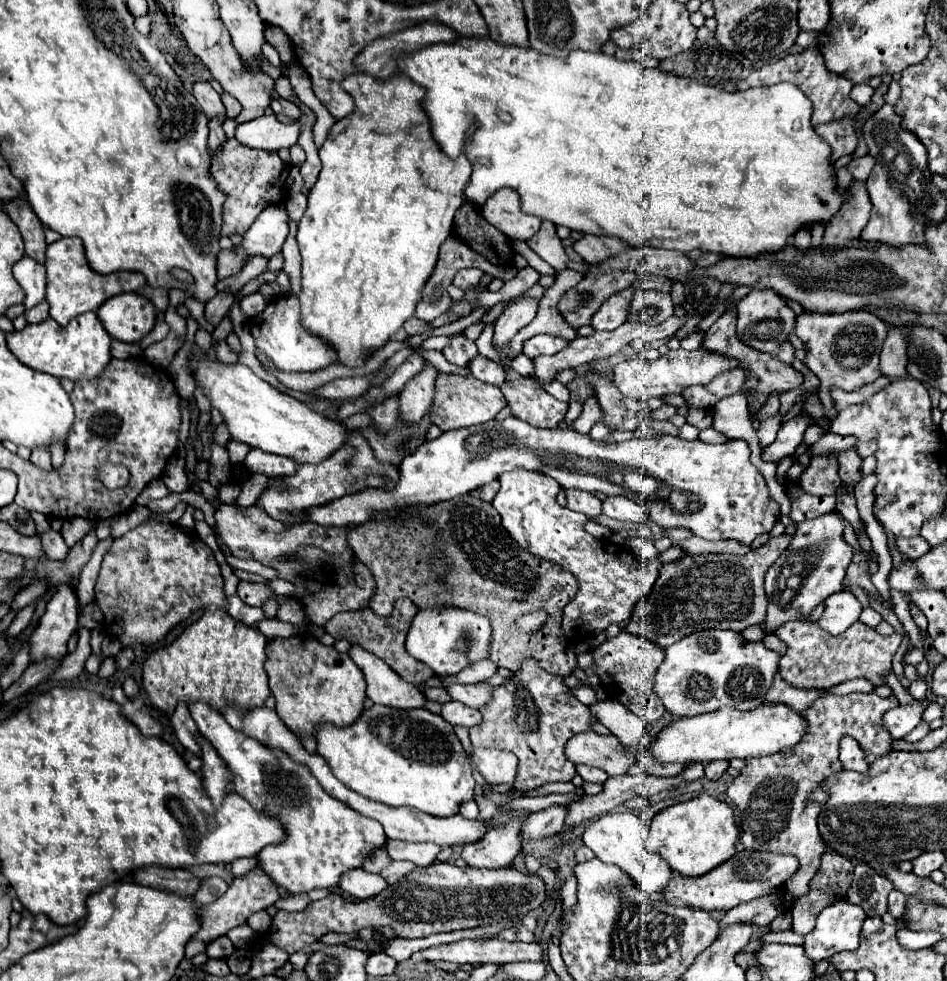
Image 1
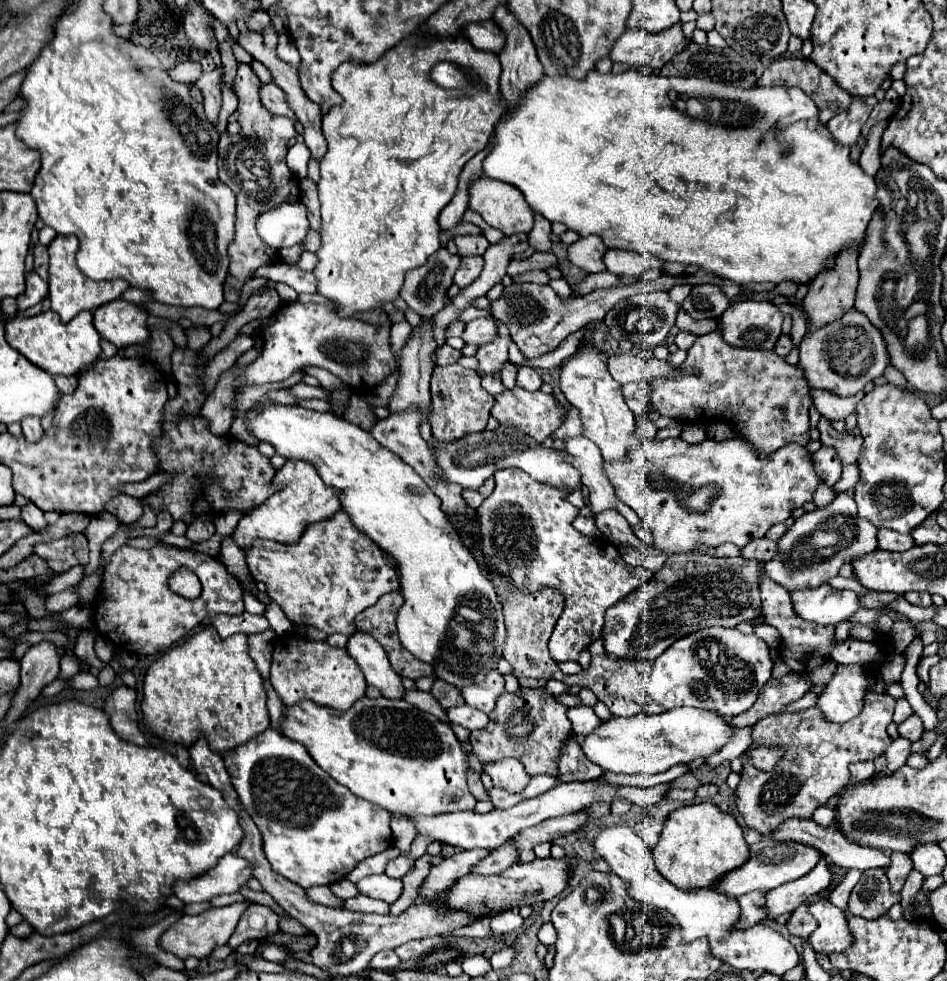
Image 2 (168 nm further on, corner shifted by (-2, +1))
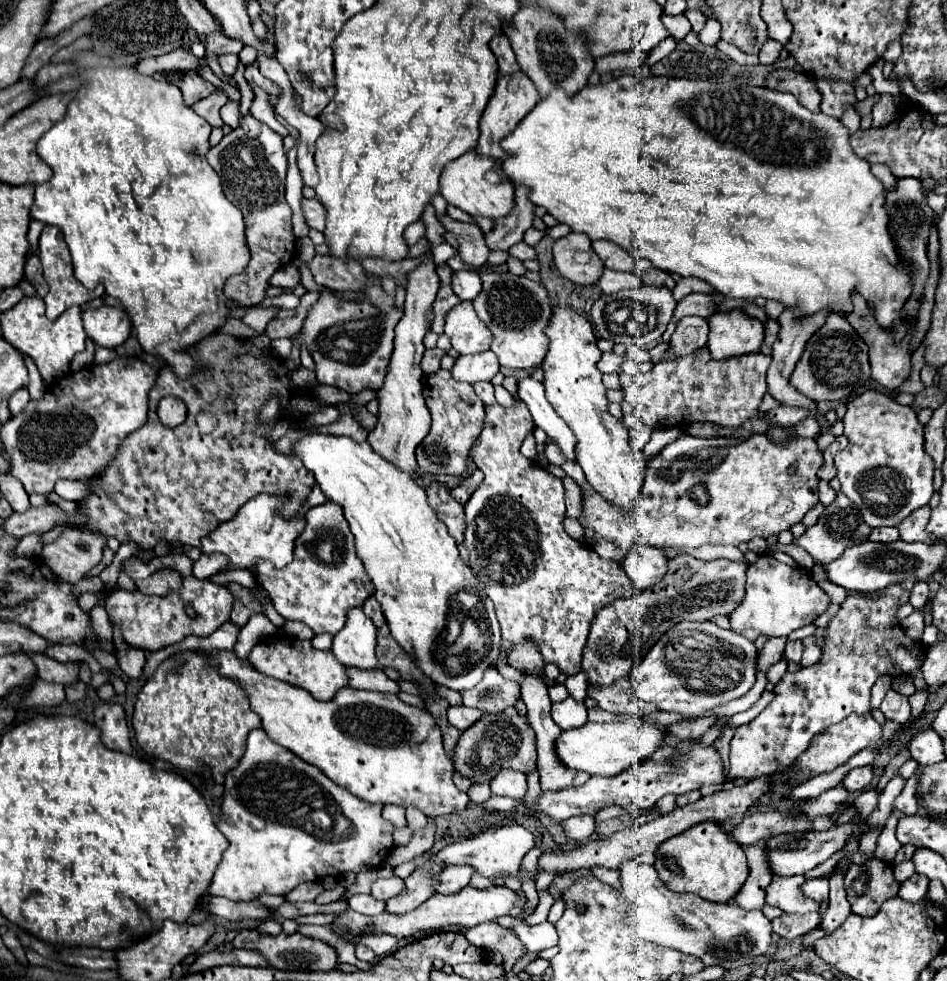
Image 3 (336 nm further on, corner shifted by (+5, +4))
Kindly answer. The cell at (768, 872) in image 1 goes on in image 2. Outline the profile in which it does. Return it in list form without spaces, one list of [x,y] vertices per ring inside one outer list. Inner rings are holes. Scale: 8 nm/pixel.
[[[761,838],[751,846],[749,862],[741,866],[741,870],[733,870],[733,874],[729,874],[729,878],[725,878],[725,882],[721,882],[717,890],[733,898],[739,898],[751,890],[773,890],[781,884],[787,884],[805,876],[809,870],[813,870],[819,858],[821,858],[821,852],[815,846],[807,846],[801,842],[777,842],[777,840]]]

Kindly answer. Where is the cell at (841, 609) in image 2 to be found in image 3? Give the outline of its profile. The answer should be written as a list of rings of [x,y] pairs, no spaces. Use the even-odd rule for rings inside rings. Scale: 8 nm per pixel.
[[[760,555],[756,563],[750,563],[746,577],[746,597],[736,611],[730,613],[730,623],[736,633],[750,641],[758,635],[790,635],[794,629],[814,623],[830,605],[830,597],[818,587],[818,583],[814,583],[804,571],[776,561],[772,555]]]

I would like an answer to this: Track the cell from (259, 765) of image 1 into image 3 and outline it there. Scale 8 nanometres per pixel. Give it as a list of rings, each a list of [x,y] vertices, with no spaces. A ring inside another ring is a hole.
[[[256,729],[250,731],[246,753],[238,767],[226,773],[222,819],[216,817],[218,829],[228,839],[230,847],[224,851],[216,867],[208,895],[226,897],[232,901],[252,901],[260,893],[288,895],[304,881],[322,881],[326,875],[344,875],[348,871],[362,873],[380,867],[392,849],[392,825],[382,819],[382,805],[360,801],[350,791],[330,781],[318,767],[308,765],[290,749],[272,743],[272,739]]]

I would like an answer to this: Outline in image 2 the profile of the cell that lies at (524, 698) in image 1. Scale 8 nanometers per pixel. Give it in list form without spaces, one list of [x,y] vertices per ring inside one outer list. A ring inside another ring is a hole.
[[[521,688],[519,696],[503,694],[489,714],[491,722],[483,730],[471,732],[473,752],[481,764],[497,762],[501,758],[517,758],[525,766],[529,776],[557,774],[557,758],[561,754],[563,740],[573,734],[567,718],[567,706],[557,704],[551,694],[541,688]]]

